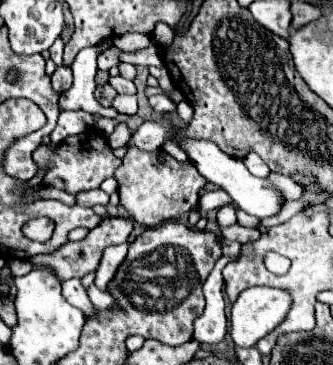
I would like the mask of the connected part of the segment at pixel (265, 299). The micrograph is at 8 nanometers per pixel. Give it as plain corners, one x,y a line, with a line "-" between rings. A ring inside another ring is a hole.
246,288
238,300
232,306
232,318
230,318
230,336
238,348
250,348
256,346
260,338
264,338
268,332
272,332
288,314
290,310
290,296
284,290
276,288

